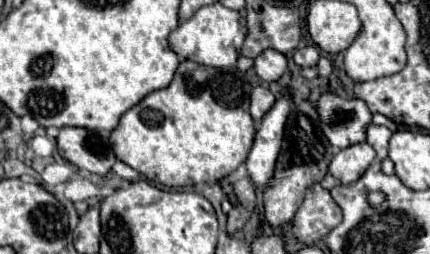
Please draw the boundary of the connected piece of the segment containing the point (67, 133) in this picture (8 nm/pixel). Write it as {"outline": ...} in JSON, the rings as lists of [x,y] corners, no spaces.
{"outline":[[[61,128],[57,136],[57,150],[79,170],[107,174],[117,160],[107,138],[107,132],[93,132],[87,128]]]}

